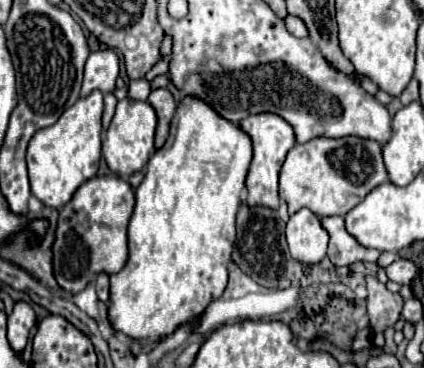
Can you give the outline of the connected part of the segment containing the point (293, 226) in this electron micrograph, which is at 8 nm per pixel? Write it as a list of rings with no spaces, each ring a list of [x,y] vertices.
[[[301,208],[287,222],[287,244],[291,256],[301,264],[317,264],[327,254],[329,234],[321,228],[319,216]]]

